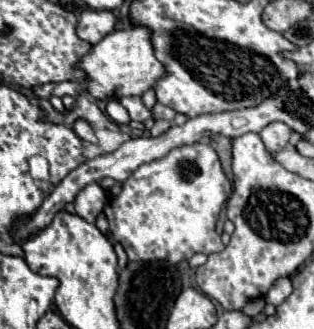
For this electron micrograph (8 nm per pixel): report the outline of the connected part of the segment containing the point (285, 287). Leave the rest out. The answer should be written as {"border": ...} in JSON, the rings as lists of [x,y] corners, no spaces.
{"border":[[[281,277],[281,279],[277,279],[277,281],[271,285],[269,293],[265,295],[265,301],[277,307],[281,301],[285,301],[285,297],[287,297],[289,293],[291,293],[291,281],[289,281],[287,277]]]}

